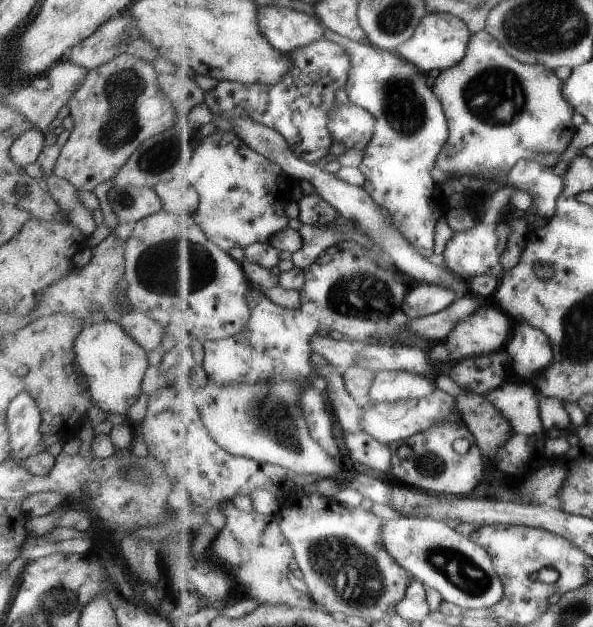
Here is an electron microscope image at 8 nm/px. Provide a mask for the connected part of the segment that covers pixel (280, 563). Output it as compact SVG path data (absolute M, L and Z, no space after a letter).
M232 500L221 504L227 517L226 526L218 533L206 534L206 542L214 540L214 552L226 562L232 564L234 574L242 584L246 584L248 594L246 598L257 600L262 605L288 604L298 608L314 608L314 600L296 590L290 582L290 564L296 559L296 552L292 542L286 538L279 515L262 514L258 511L244 512L236 508Z

